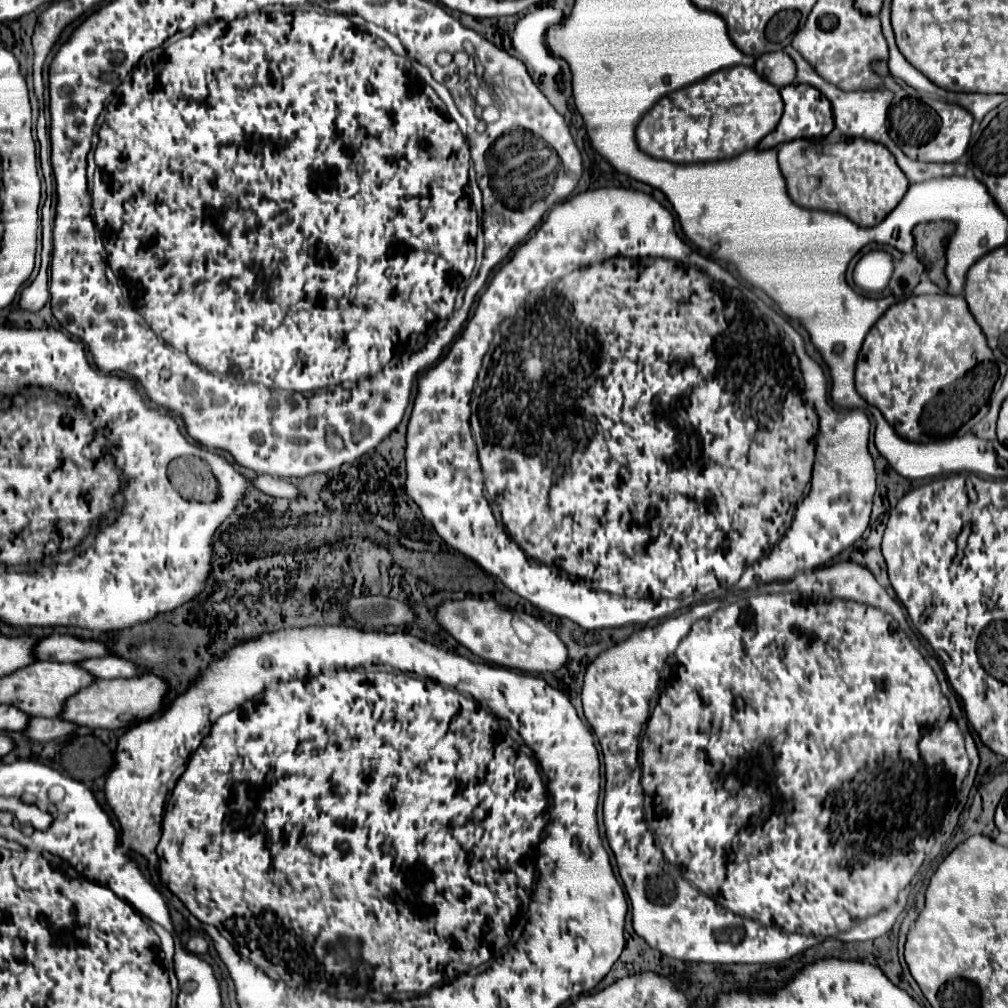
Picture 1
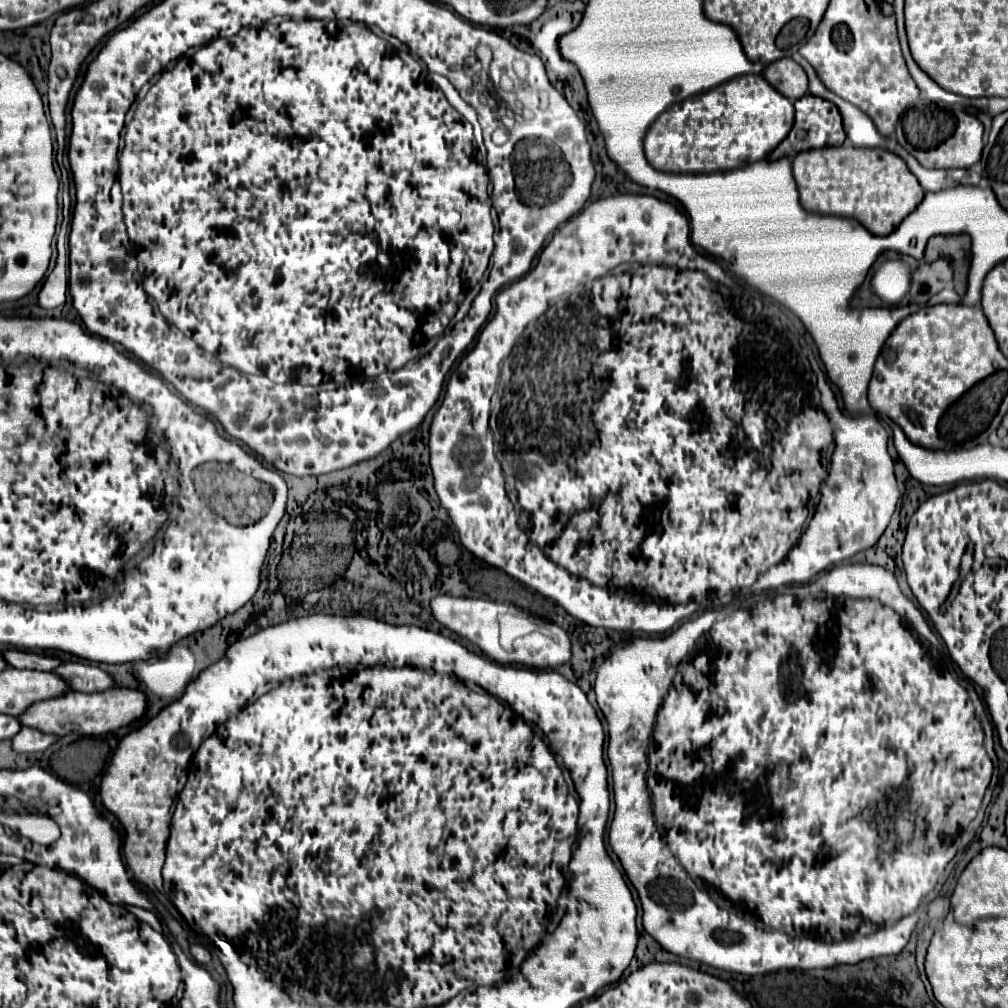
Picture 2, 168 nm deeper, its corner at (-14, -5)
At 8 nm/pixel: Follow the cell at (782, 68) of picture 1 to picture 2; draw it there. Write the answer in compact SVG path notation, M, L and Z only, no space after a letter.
M781 58L771 62L765 68L763 76L775 90L779 90L791 102L795 102L807 92L807 74L793 58Z

